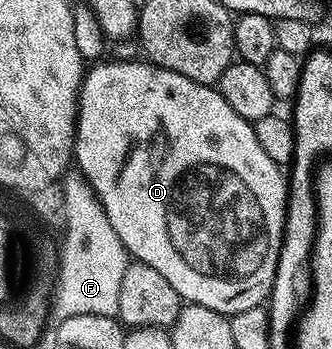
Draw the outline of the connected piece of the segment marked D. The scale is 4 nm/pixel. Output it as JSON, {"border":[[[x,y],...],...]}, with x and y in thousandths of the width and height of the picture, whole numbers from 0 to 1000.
{"border":[[[310,169],[259,201],[250,212],[250,246],[238,255],[238,338],[226,347],[226,456],[235,487],[256,493],[265,516],[286,539],[286,553],[319,593],[322,613],[380,708],[386,728],[410,748],[434,748],[449,765],[485,777],[497,799],[521,819],[521,834],[563,868],[630,880],[630,891],[681,897],[741,891],[747,880],[795,871],[816,848],[825,822],[825,788],[834,777],[840,711],[852,693],[852,642],[864,625],[864,567],[870,519],[855,487],[810,456],[786,433],[786,410],[768,407],[768,361],[741,347],[660,269],[657,252],[605,238],[581,238],[581,226],[557,226],[557,215],[533,215],[533,203],[491,198],[458,186],[440,169],[401,175],[352,175]]]}

